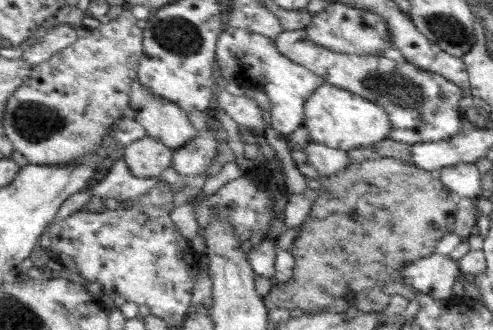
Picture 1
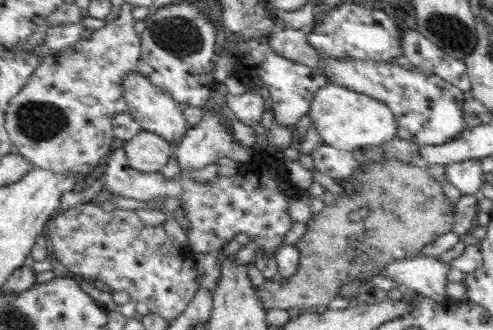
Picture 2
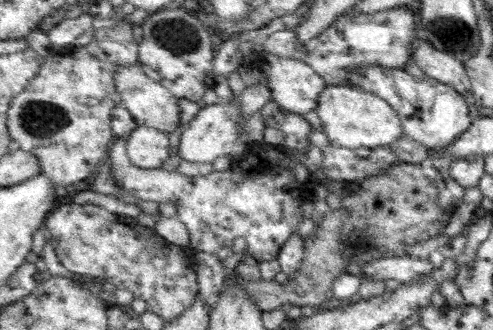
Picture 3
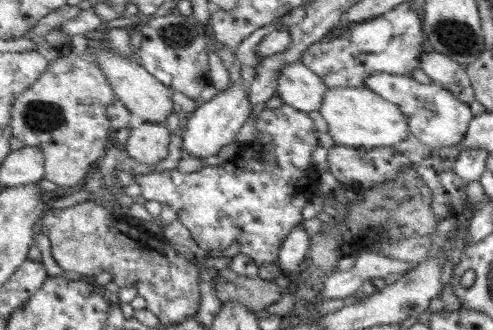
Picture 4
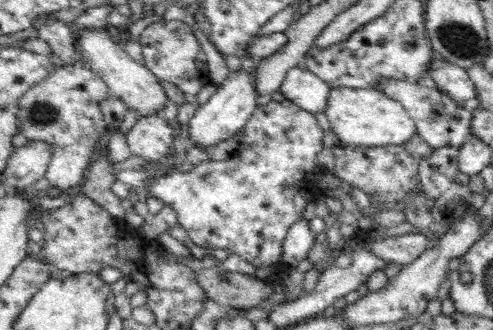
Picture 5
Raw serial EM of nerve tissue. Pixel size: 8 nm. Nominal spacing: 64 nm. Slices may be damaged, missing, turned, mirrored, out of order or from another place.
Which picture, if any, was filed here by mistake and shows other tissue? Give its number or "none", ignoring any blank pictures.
none

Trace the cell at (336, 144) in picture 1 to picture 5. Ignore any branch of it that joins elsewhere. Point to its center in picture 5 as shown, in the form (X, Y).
(363, 117)

